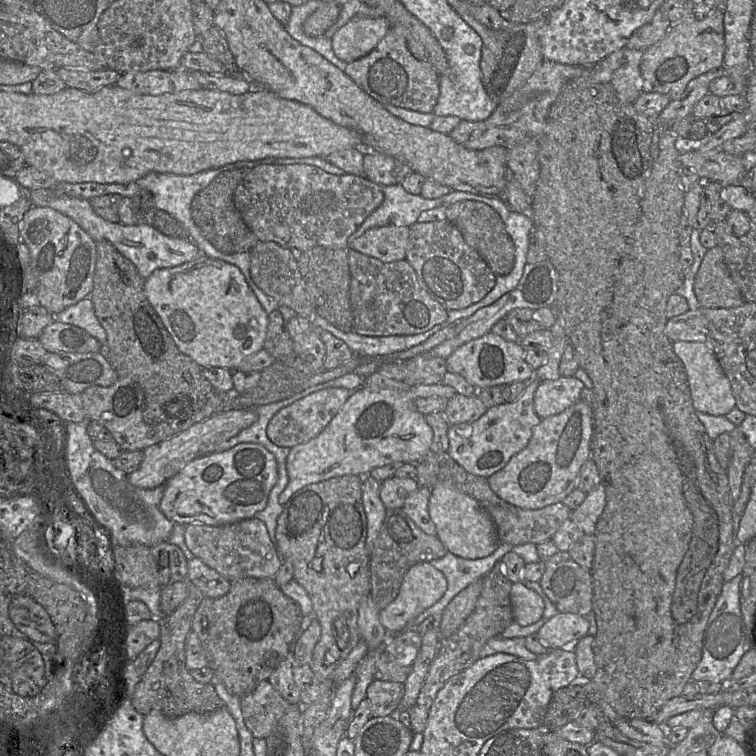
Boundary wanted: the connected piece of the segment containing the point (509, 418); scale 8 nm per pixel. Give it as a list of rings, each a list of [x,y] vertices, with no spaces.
[[[533,377],[526,383],[524,392],[516,401],[492,406],[474,422],[450,425],[447,433],[449,441],[447,453],[450,457],[467,472],[484,478],[488,478],[495,472],[503,469],[512,456],[527,446],[534,428],[541,421],[541,418],[536,414],[534,409],[534,396],[540,382]]]

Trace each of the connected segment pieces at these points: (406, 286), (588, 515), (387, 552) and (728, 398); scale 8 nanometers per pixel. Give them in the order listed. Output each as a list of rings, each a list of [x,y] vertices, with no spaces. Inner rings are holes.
[[[351,248],[347,254],[354,332],[366,336],[415,335],[447,321],[448,310],[421,287],[407,260],[383,262]]]
[[[600,483],[587,493],[585,500],[562,523],[553,535],[552,541],[559,551],[568,551],[570,547],[585,535],[595,535],[596,524],[606,505],[606,492]]]
[[[402,508],[387,509],[380,534],[370,555],[370,596],[376,607],[381,611],[395,600],[403,578],[411,566],[442,558],[447,552],[437,536],[423,532]]]
[[[676,341],[673,350],[683,362],[689,383],[690,395],[696,412],[725,416],[736,406],[731,384],[724,374],[712,347],[703,342]]]

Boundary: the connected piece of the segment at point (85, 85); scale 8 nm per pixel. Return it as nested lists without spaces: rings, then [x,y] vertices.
[[[59,68],[56,71],[67,87],[81,89],[89,93],[94,93],[101,87],[116,84],[121,75],[121,73],[112,69]]]

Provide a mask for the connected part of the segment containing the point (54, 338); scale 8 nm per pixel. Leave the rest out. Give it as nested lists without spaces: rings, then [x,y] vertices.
[[[56,320],[44,329],[39,341],[47,352],[97,353],[102,348],[84,329]]]

